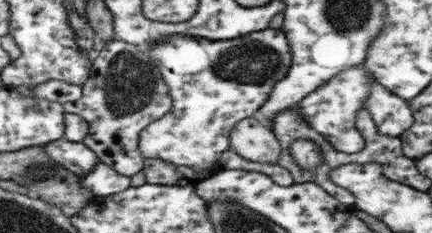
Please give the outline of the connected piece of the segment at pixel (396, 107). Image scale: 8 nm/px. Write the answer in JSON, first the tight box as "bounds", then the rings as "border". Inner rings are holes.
{"bounds":[363,80,413,137],"border":[[[376,80],[369,83],[363,108],[370,114],[378,134],[382,136],[398,137],[412,126],[413,118],[407,100],[390,93]]]}

